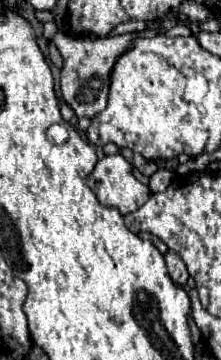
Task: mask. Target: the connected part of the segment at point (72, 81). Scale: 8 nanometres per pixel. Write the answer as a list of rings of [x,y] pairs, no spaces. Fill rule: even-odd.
[[[150,21],[144,31],[134,31],[134,33],[124,33],[124,35],[112,35],[104,39],[90,39],[90,37],[68,37],[64,33],[58,33],[52,43],[58,47],[58,51],[64,57],[64,67],[62,67],[62,97],[64,101],[74,109],[76,117],[94,117],[98,115],[108,101],[108,89],[110,89],[110,75],[112,69],[122,53],[132,49],[134,41],[138,37],[154,37],[162,31],[162,25],[158,21]]]

